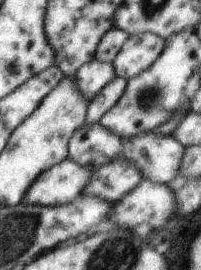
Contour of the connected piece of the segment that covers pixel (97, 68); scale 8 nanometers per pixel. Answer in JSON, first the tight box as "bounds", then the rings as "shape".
{"bounds":[74,59,116,102],"shape":[[[92,59],[83,64],[74,76],[79,92],[83,94],[84,100],[90,102],[101,88],[107,86],[116,77],[116,74],[111,62],[99,62]]]}

